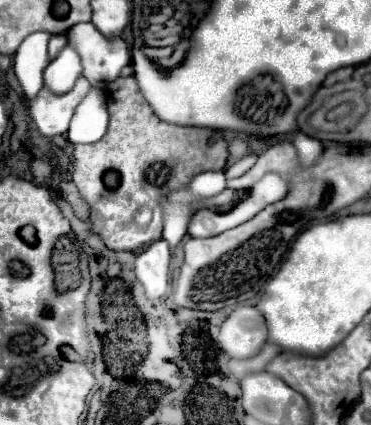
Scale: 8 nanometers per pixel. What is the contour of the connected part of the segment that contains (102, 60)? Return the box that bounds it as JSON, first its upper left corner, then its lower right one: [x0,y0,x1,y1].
[67,22,131,84]

